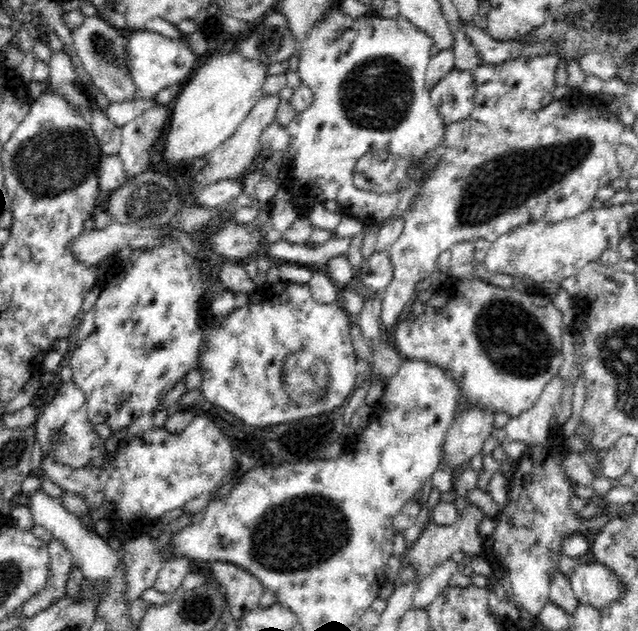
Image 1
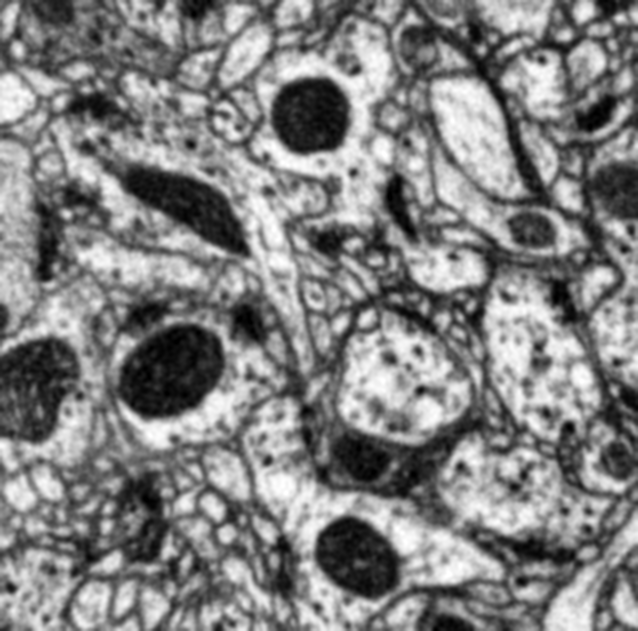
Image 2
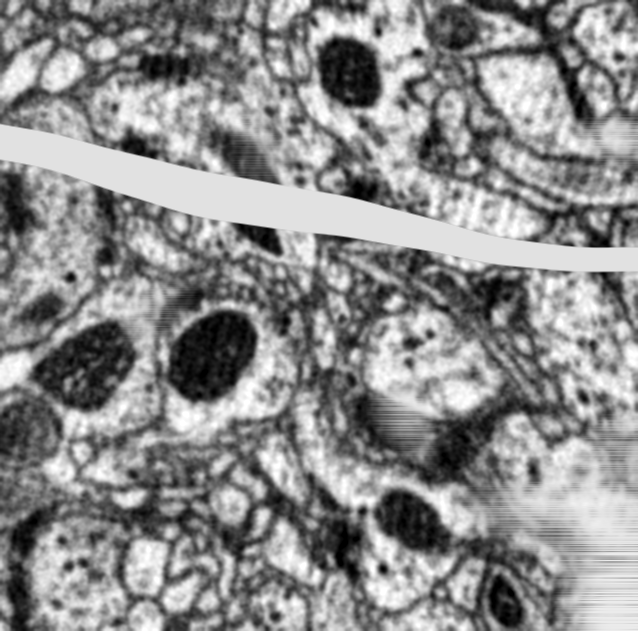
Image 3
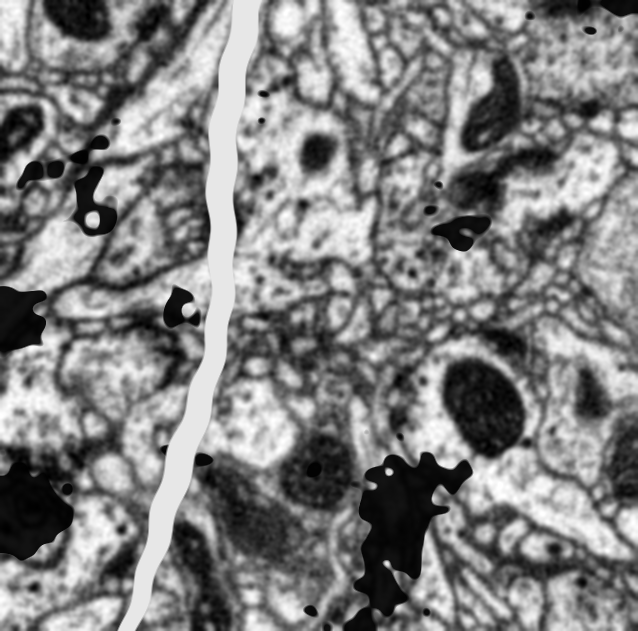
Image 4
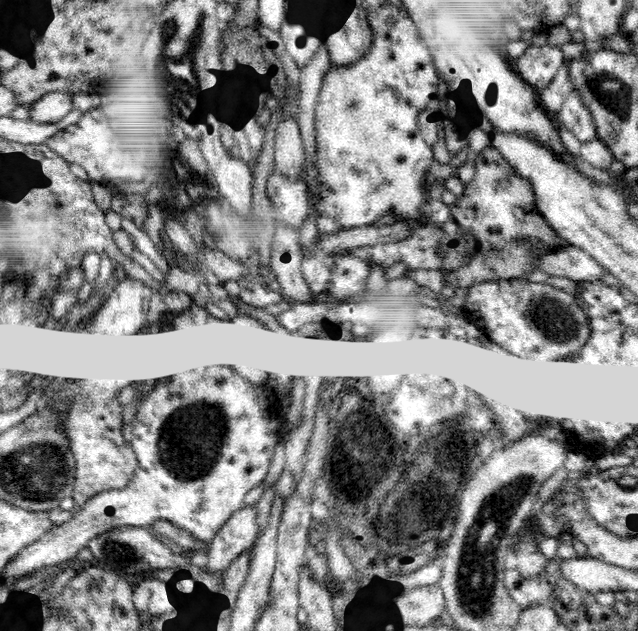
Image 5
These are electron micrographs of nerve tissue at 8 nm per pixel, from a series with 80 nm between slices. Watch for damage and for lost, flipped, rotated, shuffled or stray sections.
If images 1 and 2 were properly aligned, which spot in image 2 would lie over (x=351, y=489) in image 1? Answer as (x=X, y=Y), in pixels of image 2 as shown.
(x=320, y=515)

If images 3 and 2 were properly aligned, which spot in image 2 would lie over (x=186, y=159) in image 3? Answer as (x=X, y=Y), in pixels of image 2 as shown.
(x=135, y=209)

